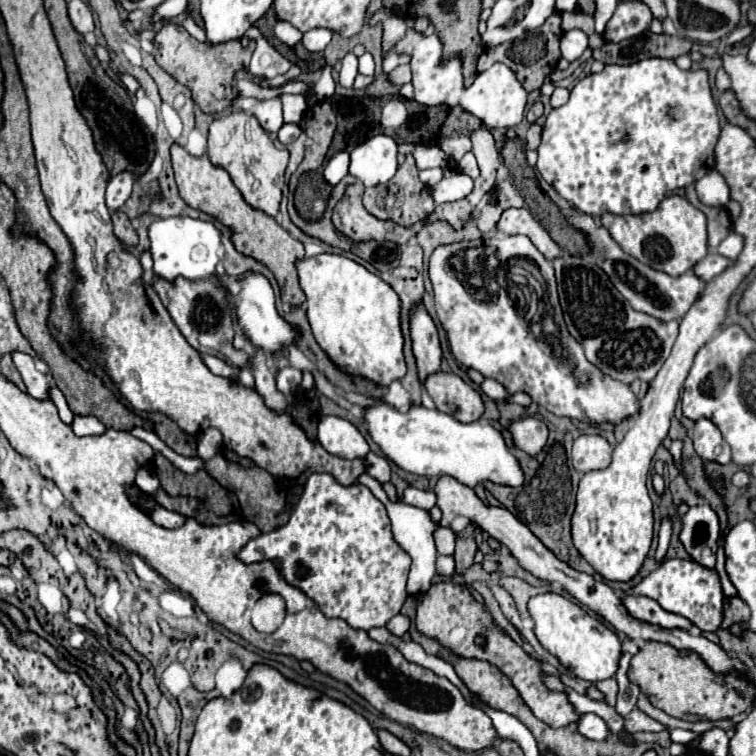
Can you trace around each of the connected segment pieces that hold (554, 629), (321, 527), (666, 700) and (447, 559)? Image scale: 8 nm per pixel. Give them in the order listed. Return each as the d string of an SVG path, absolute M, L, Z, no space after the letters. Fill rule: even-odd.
M543 593L529 599L529 615L535 621L535 635L539 643L555 655L565 669L585 681L601 681L611 677L617 671L619 655L621 655L621 641L617 635L605 627L599 619L589 617L579 605L573 601L555 595Z
M313 473L305 483L303 495L293 507L287 525L251 539L239 551L239 559L243 563L273 559L281 567L283 577L291 585L307 593L307 597L319 605L323 615L339 617L355 629L369 631L371 627L385 625L391 617L401 611L407 599L405 583L411 567L411 557L409 553L403 553L399 545L395 545L385 505L369 491L369 487L359 483L343 487L335 481L335 477L327 473Z
M647 641L643 649L633 655L627 677L657 709L663 709L667 715L685 721L733 719L745 713L755 701L755 687L745 677L739 677L737 673L715 675L711 669L707 669L707 665L703 665L699 655L691 651L677 651L671 645L655 641Z
M453 555L450 556L440 556L436 562L436 572L439 575L451 576L455 573L455 559ZM441 559L443 559L443 565L441 565Z

